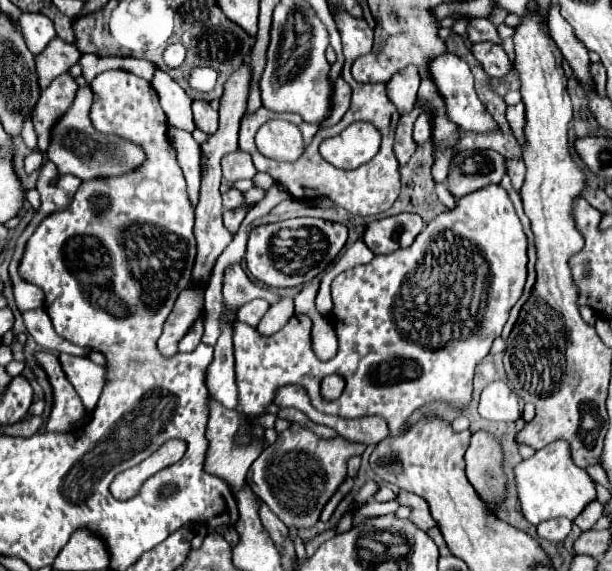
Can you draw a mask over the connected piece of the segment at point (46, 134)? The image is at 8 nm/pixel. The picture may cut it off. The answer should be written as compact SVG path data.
M67 73L51 81L51 85L41 91L41 97L35 103L35 109L31 111L31 120L37 133L37 149L41 153L48 148L51 129L57 119L65 113L67 105L71 105L75 91L77 91L77 83Z

